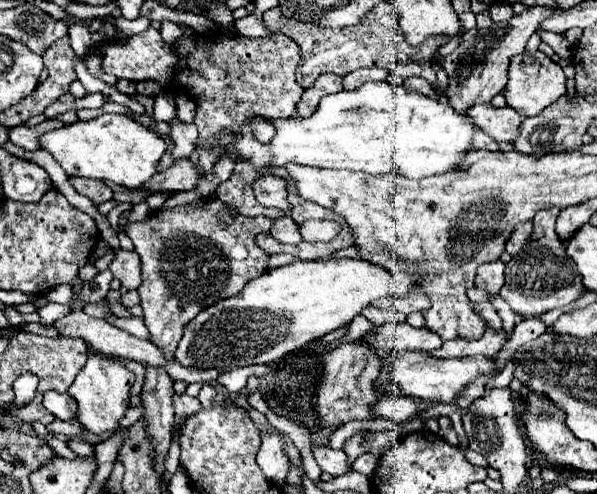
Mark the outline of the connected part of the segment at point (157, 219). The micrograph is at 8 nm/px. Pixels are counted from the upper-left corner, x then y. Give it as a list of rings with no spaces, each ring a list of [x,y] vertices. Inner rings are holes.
[[[202,198],[186,206],[176,206],[172,210],[152,212],[142,222],[130,222],[124,228],[142,260],[142,286],[138,288],[138,294],[142,300],[140,306],[144,310],[144,324],[150,332],[150,342],[158,346],[168,358],[174,358],[174,350],[178,346],[178,340],[182,338],[182,328],[186,326],[186,322],[190,322],[206,306],[238,294],[246,282],[258,278],[268,268],[268,256],[256,246],[254,238],[260,232],[270,232],[272,220],[266,216],[248,218],[236,214],[234,222],[226,224],[218,222],[218,214],[222,210],[226,210],[226,204],[222,200]]]

